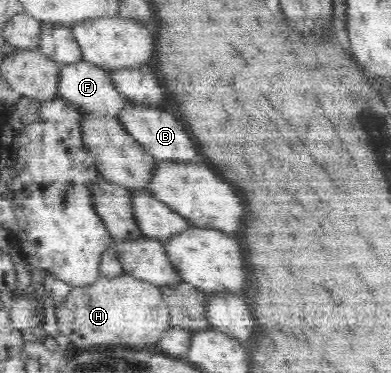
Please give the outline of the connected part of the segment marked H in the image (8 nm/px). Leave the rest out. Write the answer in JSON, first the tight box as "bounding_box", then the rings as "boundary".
{"bounding_box":[55,274,173,347],"boundary":[[[122,274],[118,277],[100,276],[87,286],[73,286],[71,292],[67,295],[65,302],[55,308],[55,317],[62,335],[66,335],[77,347],[98,347],[104,346],[110,342],[120,341],[126,345],[136,345],[136,341],[146,343],[155,343],[164,332],[173,327],[170,321],[169,309],[164,301],[163,290],[158,285],[136,279],[133,275]]]}

